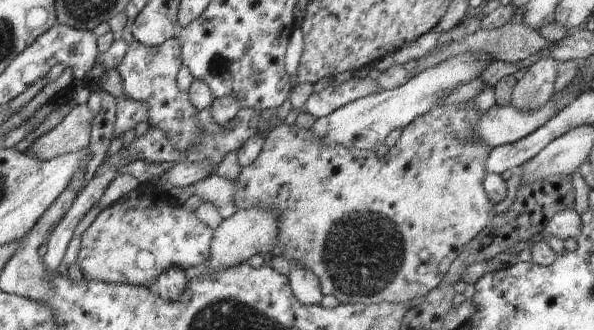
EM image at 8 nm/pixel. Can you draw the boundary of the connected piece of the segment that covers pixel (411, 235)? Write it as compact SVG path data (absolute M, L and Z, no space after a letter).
M474 103L459 104L458 106L437 106L428 114L417 118L411 126L403 129L397 144L391 149L386 160L380 160L374 151L347 149L341 146L326 144L321 138L316 138L310 129L300 129L298 125L280 124L270 131L265 139L265 145L253 165L242 168L237 181L235 201L239 210L250 210L255 206L266 204L276 208L281 215L281 239L276 253L279 252L287 261L302 263L311 268L321 280L323 295L333 295L342 304L360 304L364 306L383 302L409 302L416 297L428 296L436 290L447 278L448 271L456 259L465 251L481 232L485 231L489 220L494 215L494 204L491 203L483 182L487 176L485 162L488 160L489 149L477 141L473 127L479 124L483 113L474 109Z

